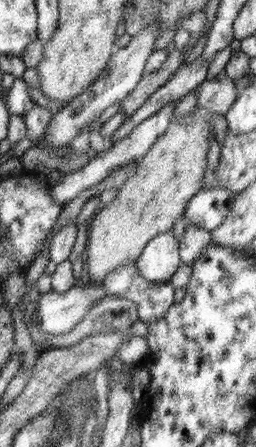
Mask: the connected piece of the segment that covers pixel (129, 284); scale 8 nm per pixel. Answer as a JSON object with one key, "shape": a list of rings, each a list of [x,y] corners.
{"shape":[[[136,261],[120,266],[102,281],[110,295],[123,297],[136,303],[138,319],[144,323],[156,323],[174,303],[174,287],[171,283],[151,282],[142,277]]]}

